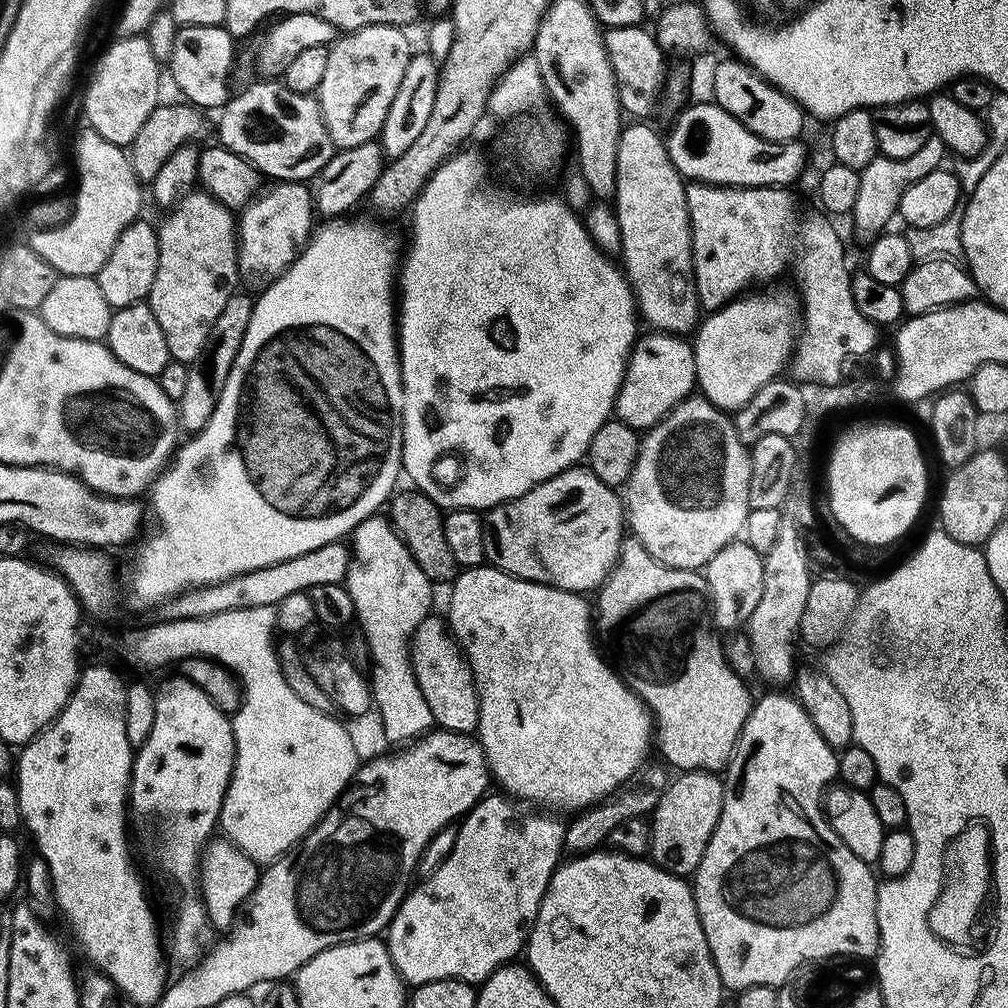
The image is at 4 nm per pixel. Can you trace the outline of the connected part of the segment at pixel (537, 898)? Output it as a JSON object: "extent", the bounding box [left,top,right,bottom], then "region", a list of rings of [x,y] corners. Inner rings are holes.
{"extent":[386,794,565,986],"region":[[[493,794],[485,795],[483,800],[479,800],[475,806],[469,810],[467,816],[459,821],[456,828],[456,841],[454,842],[454,850],[450,850],[450,854],[446,859],[438,865],[435,872],[431,873],[430,878],[425,884],[417,883],[415,887],[409,891],[404,900],[398,906],[398,910],[394,914],[394,918],[388,923],[386,929],[386,943],[390,950],[390,958],[394,962],[394,966],[398,970],[401,980],[405,985],[415,986],[417,984],[425,984],[426,982],[438,982],[439,980],[464,980],[467,984],[479,986],[484,981],[489,980],[494,972],[504,967],[505,964],[515,961],[516,956],[521,955],[522,949],[525,947],[528,933],[532,930],[532,923],[538,918],[538,910],[542,898],[548,889],[548,883],[557,868],[562,863],[562,857],[565,855],[564,848],[564,832],[565,821],[560,821],[556,814],[549,814],[544,810],[532,810],[529,816],[524,816],[521,820],[512,820],[516,816],[517,805],[513,803],[507,795],[499,794],[500,796],[492,796]]]}

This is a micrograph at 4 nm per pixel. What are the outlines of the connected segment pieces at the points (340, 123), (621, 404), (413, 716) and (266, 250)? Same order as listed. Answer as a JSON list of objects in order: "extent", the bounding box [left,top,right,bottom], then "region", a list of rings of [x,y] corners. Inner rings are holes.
[{"extent":[318,26,414,149],"region":[[[366,26],[341,35],[328,48],[318,99],[333,149],[359,146],[379,137],[386,114],[390,114],[390,102],[394,102],[394,94],[398,94],[398,85],[414,54],[408,34],[394,26]]]},{"extent":[615,330,697,430],"region":[[[648,330],[637,335],[628,356],[628,365],[622,378],[622,386],[616,395],[615,419],[637,430],[654,427],[674,406],[687,400],[697,391],[694,350],[683,335]]]},{"extent":[346,514,434,746],"region":[[[377,514],[365,518],[350,534],[346,587],[354,602],[356,620],[364,627],[364,636],[368,639],[369,650],[372,651],[372,660],[376,663],[376,673],[371,673],[370,676],[370,687],[375,711],[380,711],[380,728],[392,746],[403,745],[429,731],[434,724],[430,706],[426,706],[426,698],[422,698],[422,690],[418,686],[414,663],[414,641],[429,619],[428,611],[432,608],[434,585],[426,578],[426,574],[422,574],[418,562],[414,562],[410,550],[392,528],[391,520]]]},{"extent":[236,182,314,286],"region":[[[276,182],[271,187],[269,192],[261,191],[238,216],[236,257],[240,279],[245,285],[267,286],[276,281],[296,261],[314,228],[314,196],[307,183]]]}]

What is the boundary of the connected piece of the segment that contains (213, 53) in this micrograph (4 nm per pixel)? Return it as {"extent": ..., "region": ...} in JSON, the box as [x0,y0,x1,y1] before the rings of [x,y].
{"extent":[166,26,234,110],"region":[[[190,26],[180,28],[166,68],[172,71],[172,80],[180,87],[185,101],[201,110],[219,110],[228,103],[228,75],[232,72],[232,44],[234,37],[223,26]]]}

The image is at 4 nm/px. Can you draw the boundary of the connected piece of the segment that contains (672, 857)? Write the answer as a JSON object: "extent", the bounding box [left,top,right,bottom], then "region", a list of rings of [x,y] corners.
{"extent":[650,772,724,878],"region":[[[680,772],[677,777],[659,793],[656,809],[650,816],[650,859],[667,872],[688,878],[702,862],[702,854],[714,834],[714,826],[718,826],[718,818],[722,814],[724,782],[716,772]]]}

